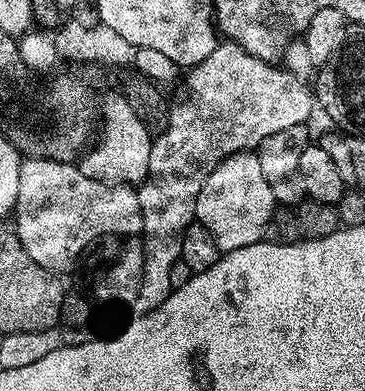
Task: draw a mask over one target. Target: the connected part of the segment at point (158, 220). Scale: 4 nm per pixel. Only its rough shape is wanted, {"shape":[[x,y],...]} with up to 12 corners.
{"shape":[[223,40],[153,138],[142,273],[181,258],[204,179],[315,112],[311,86]]}

